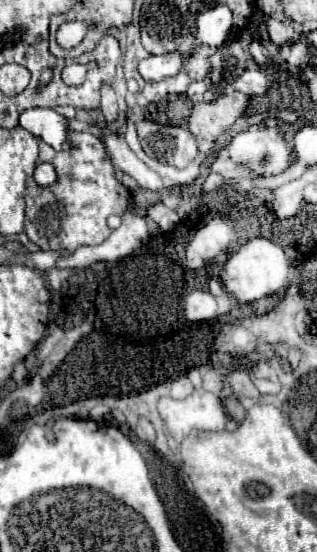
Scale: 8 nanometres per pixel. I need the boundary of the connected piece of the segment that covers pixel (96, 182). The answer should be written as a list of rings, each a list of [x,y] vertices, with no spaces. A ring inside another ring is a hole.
[[[78,135],[70,151],[52,151],[40,141],[40,159],[50,161],[58,171],[58,183],[54,187],[28,187],[26,189],[26,223],[24,231],[28,239],[42,251],[74,251],[78,245],[96,245],[106,239],[110,227],[106,219],[120,215],[126,209],[130,191],[114,179],[114,167],[104,161],[104,147],[92,135]]]

